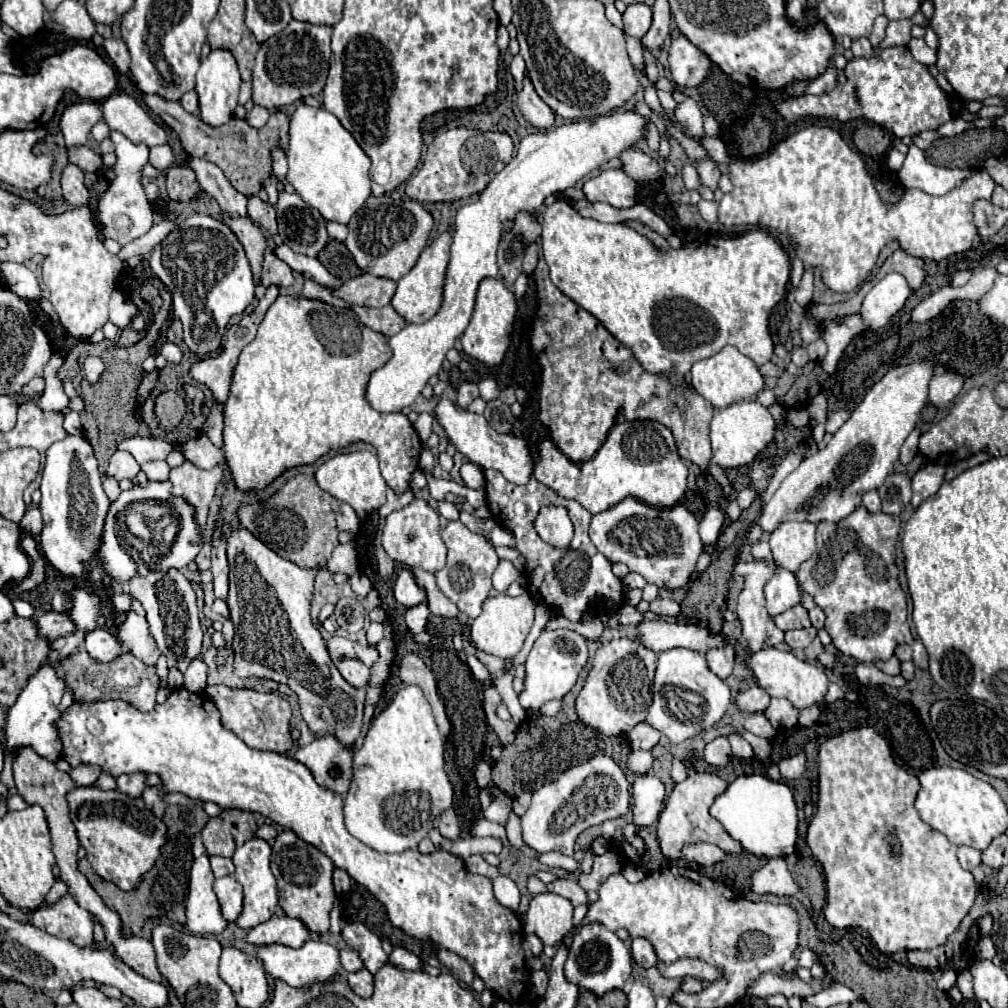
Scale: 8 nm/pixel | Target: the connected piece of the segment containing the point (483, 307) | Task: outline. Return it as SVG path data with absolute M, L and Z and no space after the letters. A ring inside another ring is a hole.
M500 276L498 278L484 278L478 286L476 306L474 306L470 324L460 338L464 354L468 354L470 358L476 358L478 362L484 362L484 364L494 364L494 366L502 364L504 354L510 346L514 318L516 318L516 298L514 298L512 290L504 284L504 280Z

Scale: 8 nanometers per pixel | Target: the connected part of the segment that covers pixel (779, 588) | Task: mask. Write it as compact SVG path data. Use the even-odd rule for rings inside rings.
M778 564L772 578L766 582L764 596L766 596L766 610L770 612L770 616L782 614L784 610L790 610L802 602L802 592L798 588L796 576Z

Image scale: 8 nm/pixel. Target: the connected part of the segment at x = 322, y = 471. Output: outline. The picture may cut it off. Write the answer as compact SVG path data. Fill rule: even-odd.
M368 450L346 452L346 454L338 454L334 458L328 458L316 470L316 482L324 492L334 496L336 500L348 502L358 512L360 518L366 518L372 510L378 510L386 500L386 482L380 476L378 458L376 458L376 454L372 454Z

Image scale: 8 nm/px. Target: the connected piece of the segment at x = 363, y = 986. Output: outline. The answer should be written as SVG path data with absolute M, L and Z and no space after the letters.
M366 968L348 974L348 984L350 984L350 988L352 988L358 996L364 996L364 998L366 998L366 996L372 996L374 982L372 982L372 974L370 974Z

